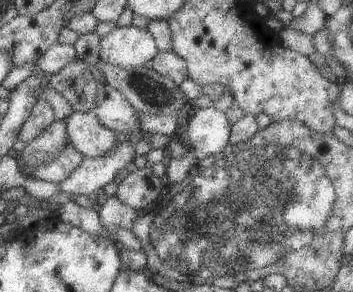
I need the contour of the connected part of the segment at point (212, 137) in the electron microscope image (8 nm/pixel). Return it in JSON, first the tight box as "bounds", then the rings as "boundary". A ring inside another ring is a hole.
{"bounds":[182,108,231,156],"boundary":[[[202,108],[190,111],[191,117],[183,119],[185,127],[182,133],[185,137],[188,148],[198,153],[209,156],[220,153],[229,144],[231,124],[226,114],[216,108]]]}

